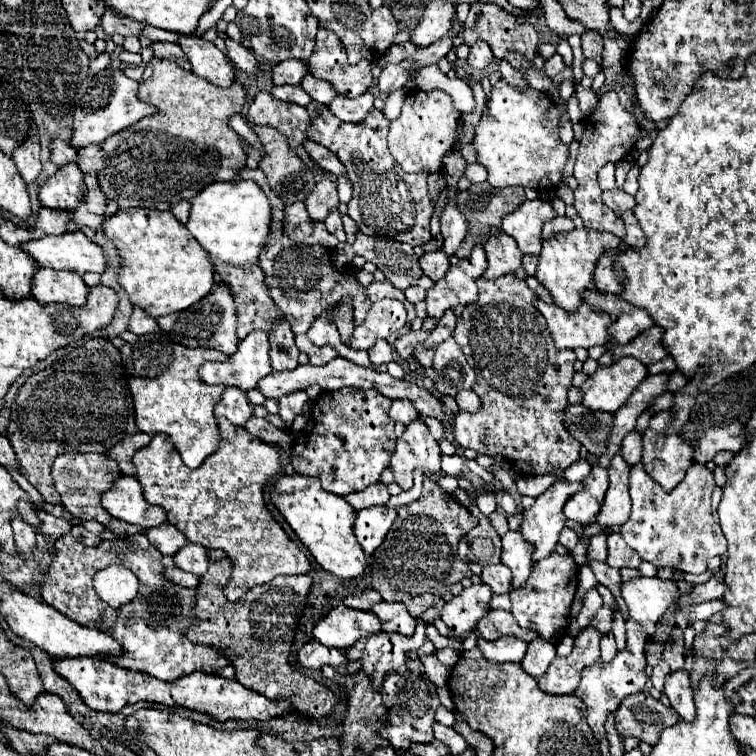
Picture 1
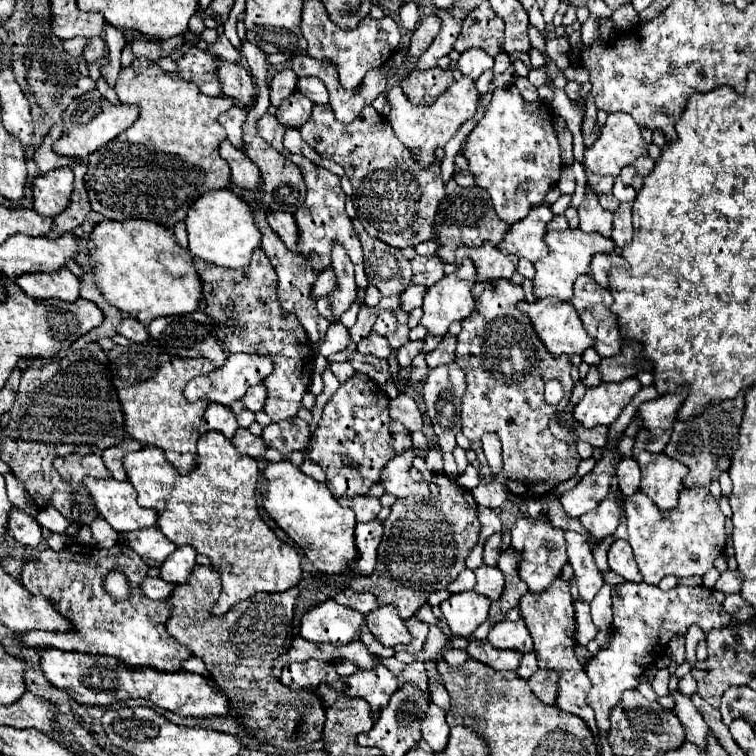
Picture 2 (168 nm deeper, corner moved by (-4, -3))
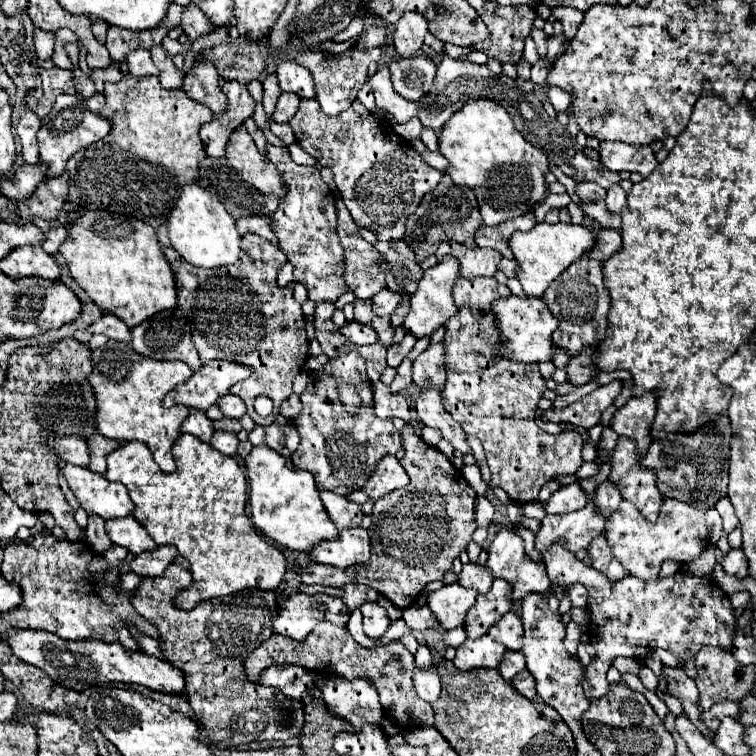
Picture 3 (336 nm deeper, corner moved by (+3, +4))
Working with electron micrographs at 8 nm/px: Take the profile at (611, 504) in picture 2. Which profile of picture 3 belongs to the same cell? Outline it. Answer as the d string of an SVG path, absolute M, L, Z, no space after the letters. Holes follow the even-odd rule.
M592 502L586 508L562 514L562 516L546 516L540 522L540 530L536 532L536 550L546 552L560 538L566 540L566 548L570 552L578 552L588 548L592 538L604 532L604 518L596 512Z

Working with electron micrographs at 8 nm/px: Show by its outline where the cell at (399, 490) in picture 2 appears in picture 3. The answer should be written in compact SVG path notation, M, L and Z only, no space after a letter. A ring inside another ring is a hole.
M384 456L362 490L370 500L378 500L388 492L406 486L408 482L410 482L410 478L406 476L406 470L400 466L398 458Z

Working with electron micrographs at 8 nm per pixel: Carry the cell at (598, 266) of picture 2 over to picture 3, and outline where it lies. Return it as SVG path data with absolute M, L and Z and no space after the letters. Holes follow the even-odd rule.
M598 228L596 230L596 244L588 252L588 256L604 262L608 256L618 252L620 248L622 248L622 240L620 240L620 232L616 228Z

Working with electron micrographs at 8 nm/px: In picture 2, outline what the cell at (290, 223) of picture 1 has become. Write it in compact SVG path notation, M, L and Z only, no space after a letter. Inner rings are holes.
M269 213L269 225L273 227L273 231L281 237L281 241L287 245L289 251L297 249L299 243L299 231L297 231L297 221L293 221L291 213Z

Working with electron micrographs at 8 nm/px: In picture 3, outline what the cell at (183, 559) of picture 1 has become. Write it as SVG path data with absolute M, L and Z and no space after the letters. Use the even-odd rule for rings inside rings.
M156 546L150 552L142 552L138 554L132 562L130 562L130 572L138 574L138 576L162 576L162 572L166 570L166 566L174 560L176 556L176 548L172 546Z

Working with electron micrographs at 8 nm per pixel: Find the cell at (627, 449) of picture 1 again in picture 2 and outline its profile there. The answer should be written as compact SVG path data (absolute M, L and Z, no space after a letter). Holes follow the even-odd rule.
M623 457L619 467L617 467L617 479L619 479L619 489L625 497L633 495L633 491L639 487L641 471L637 463L633 463L633 457Z

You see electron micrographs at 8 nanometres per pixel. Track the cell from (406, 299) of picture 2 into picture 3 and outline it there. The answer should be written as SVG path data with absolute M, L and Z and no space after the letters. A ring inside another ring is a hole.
M384 288L382 292L378 292L372 298L372 312L376 316L390 316L402 300L404 300L404 294L398 294L398 292L392 292L392 290Z

